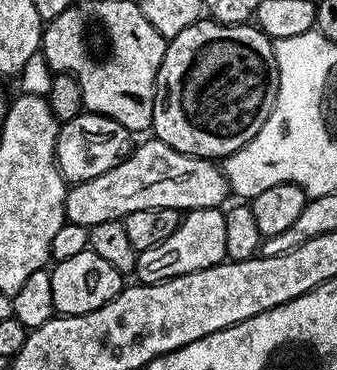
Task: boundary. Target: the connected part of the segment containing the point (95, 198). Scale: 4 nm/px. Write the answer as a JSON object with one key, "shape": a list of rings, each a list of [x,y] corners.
{"shape":[[[149,137],[126,157],[126,161],[114,165],[110,173],[71,184],[64,206],[64,218],[69,223],[89,228],[102,221],[123,221],[130,213],[138,213],[138,209],[172,207],[175,211],[187,213],[220,207],[223,199],[229,198],[229,195],[224,172],[213,160],[178,153],[162,140]]]}

